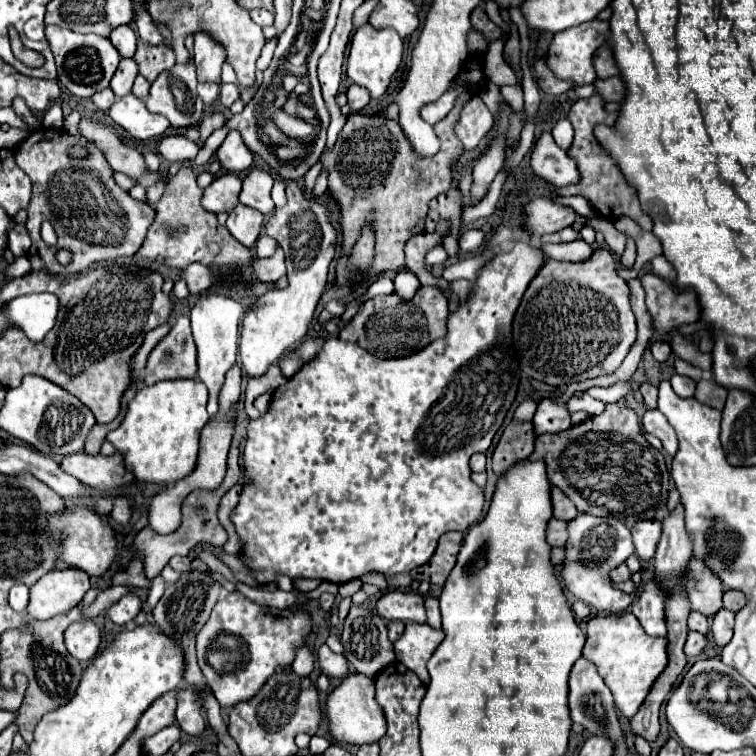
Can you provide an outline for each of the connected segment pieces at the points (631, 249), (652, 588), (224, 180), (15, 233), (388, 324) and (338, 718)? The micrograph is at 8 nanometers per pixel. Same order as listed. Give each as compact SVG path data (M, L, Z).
M626 235L626 246L620 259L622 266L630 268L634 265L636 259L636 246L633 239Z
M649 579L641 593L633 599L631 605L633 615L641 621L643 629L653 637L665 637L667 625L663 617L663 591L659 589L659 581Z
M231 173L219 175L205 189L201 205L211 213L221 213L221 211L229 213L231 209L235 209L239 205L239 191L241 191L239 177L235 177Z
M15 223L9 233L9 249L13 251L15 257L19 257L19 255L25 255L29 247L31 247L31 237L27 233L27 227Z
M419 287L413 299L405 301L397 293L391 295L377 295L369 299L361 311L341 329L339 337L343 341L353 341L367 349L369 353L381 357L381 359L395 359L395 357L407 357L423 347L427 347L431 341L441 339L447 333L447 317L449 317L449 303L441 289L435 287Z
M349 673L341 679L339 687L327 697L327 719L329 731L335 739L347 741L353 745L365 745L377 741L387 731L387 719L383 717L381 705L375 701L375 681L373 677L363 677L361 673Z

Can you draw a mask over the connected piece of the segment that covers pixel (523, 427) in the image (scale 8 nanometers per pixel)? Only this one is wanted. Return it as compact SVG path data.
M513 421L501 435L499 445L493 453L493 471L501 477L505 471L531 455L531 449L535 449L535 431L531 421Z

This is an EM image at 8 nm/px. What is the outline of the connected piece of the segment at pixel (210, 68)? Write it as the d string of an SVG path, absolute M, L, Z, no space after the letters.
M195 33L195 67L197 67L197 79L199 81L211 81L219 83L221 81L221 65L225 61L223 45L219 41L211 41L207 33Z

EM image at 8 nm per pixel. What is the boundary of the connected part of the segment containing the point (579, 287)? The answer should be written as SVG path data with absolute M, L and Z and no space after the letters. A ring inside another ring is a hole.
M597 249L593 257L583 263L547 259L537 277L529 283L529 289L517 309L513 321L513 347L523 361L535 361L535 379L553 387L609 375L623 363L637 339L637 325L629 295L631 291L627 281L617 275L615 259L605 249Z

